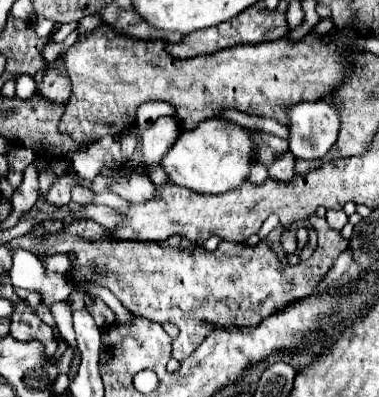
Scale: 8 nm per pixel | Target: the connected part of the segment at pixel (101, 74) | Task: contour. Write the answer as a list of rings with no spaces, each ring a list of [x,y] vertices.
[[[101,25],[97,31],[79,35],[79,39],[63,53],[61,61],[71,79],[71,96],[65,105],[65,111],[59,123],[59,131],[67,133],[75,143],[83,145],[87,141],[97,141],[105,135],[117,137],[119,133],[133,127],[137,107],[145,101],[167,101],[177,107],[177,117],[183,123],[183,129],[193,129],[197,123],[211,119],[219,109],[237,109],[241,113],[273,117],[277,119],[277,107],[281,103],[299,103],[299,101],[317,101],[327,95],[349,71],[347,55],[351,49],[341,45],[323,45],[317,35],[307,35],[299,43],[289,43],[287,39],[231,47],[217,51],[213,55],[199,55],[187,61],[173,59],[165,51],[163,41],[141,41],[127,35],[117,35],[111,25]]]

